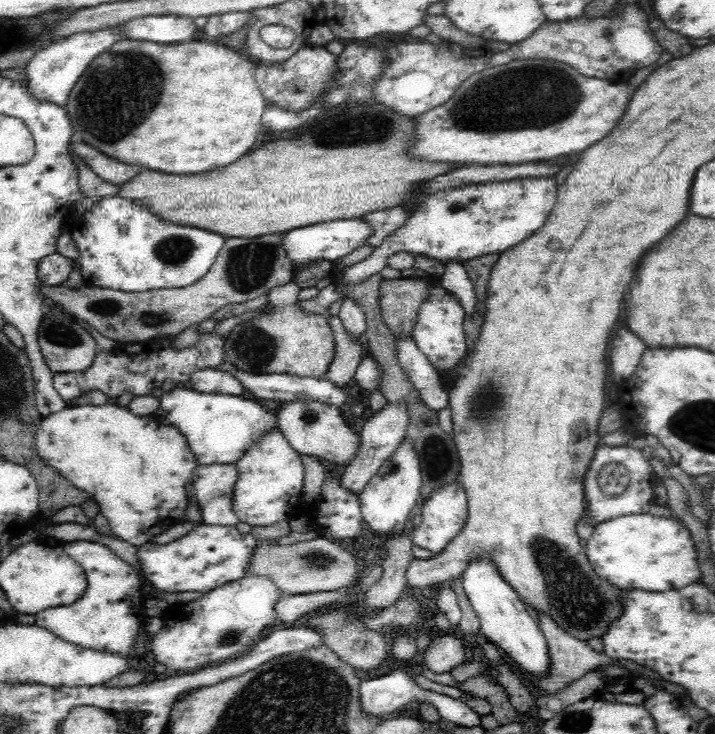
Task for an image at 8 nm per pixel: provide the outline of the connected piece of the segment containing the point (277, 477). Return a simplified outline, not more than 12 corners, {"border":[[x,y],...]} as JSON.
{"border":[[272,428],[234,464],[232,510],[272,526],[304,512],[302,454]]}

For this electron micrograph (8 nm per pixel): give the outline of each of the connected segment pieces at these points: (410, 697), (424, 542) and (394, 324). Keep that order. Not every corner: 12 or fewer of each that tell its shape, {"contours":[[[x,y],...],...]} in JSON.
{"contours":[[[408,670],[360,684],[368,718],[432,702],[448,718],[448,698],[420,688]],[[448,482],[424,500],[408,538],[438,556],[468,522],[464,486]],[[382,280],[380,310],[394,336],[410,336],[428,300],[422,280]]]}

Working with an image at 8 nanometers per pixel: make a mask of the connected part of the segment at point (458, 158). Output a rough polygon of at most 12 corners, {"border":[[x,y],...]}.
{"border":[[566,62],[472,74],[410,156],[518,166],[608,136],[626,84]]}

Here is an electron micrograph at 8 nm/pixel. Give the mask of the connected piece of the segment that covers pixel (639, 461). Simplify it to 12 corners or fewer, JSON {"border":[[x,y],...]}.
{"border":[[598,446],[584,478],[594,526],[656,504],[658,478],[642,450]]}

